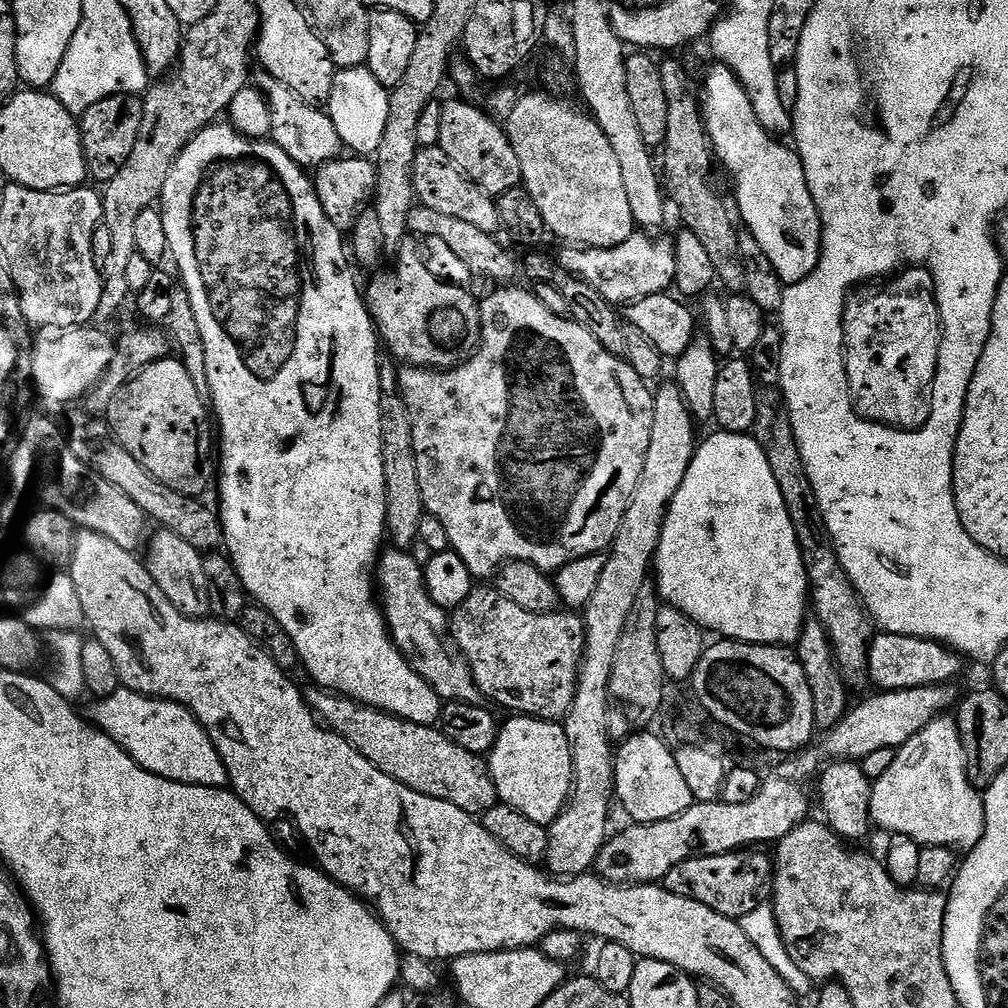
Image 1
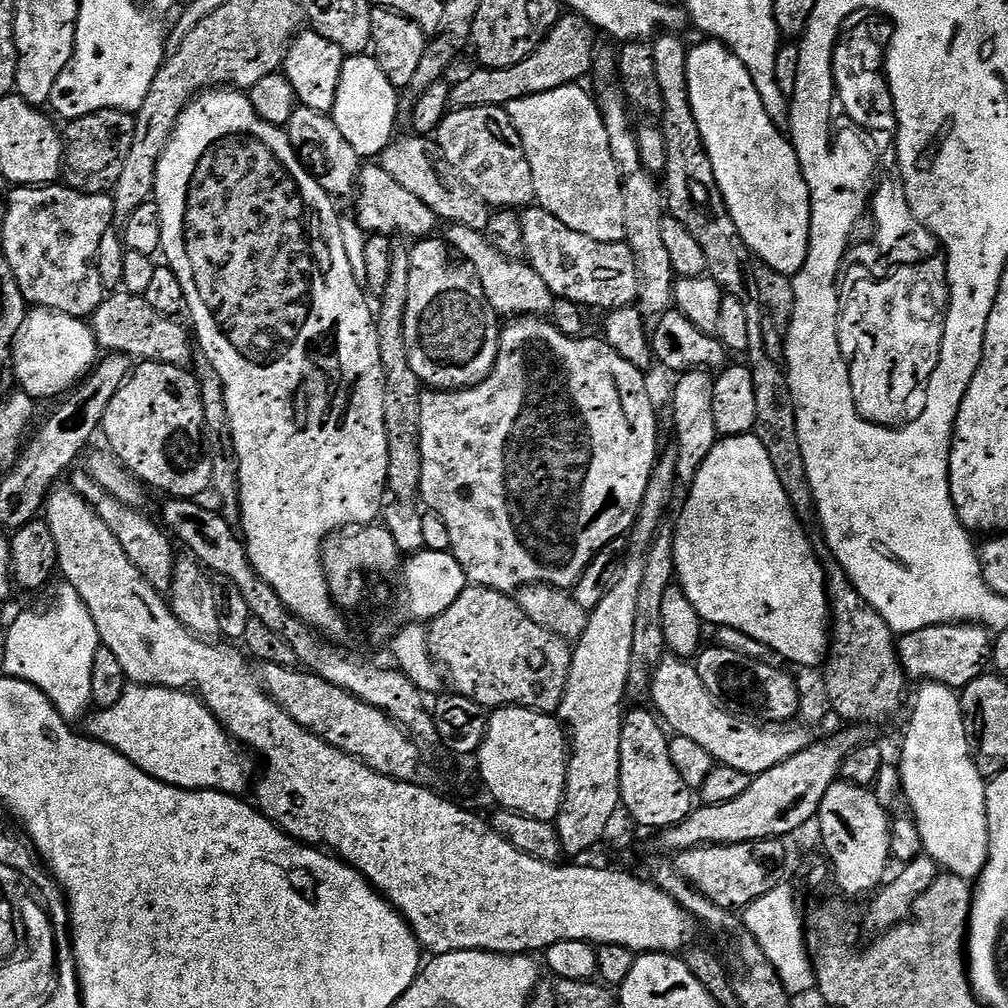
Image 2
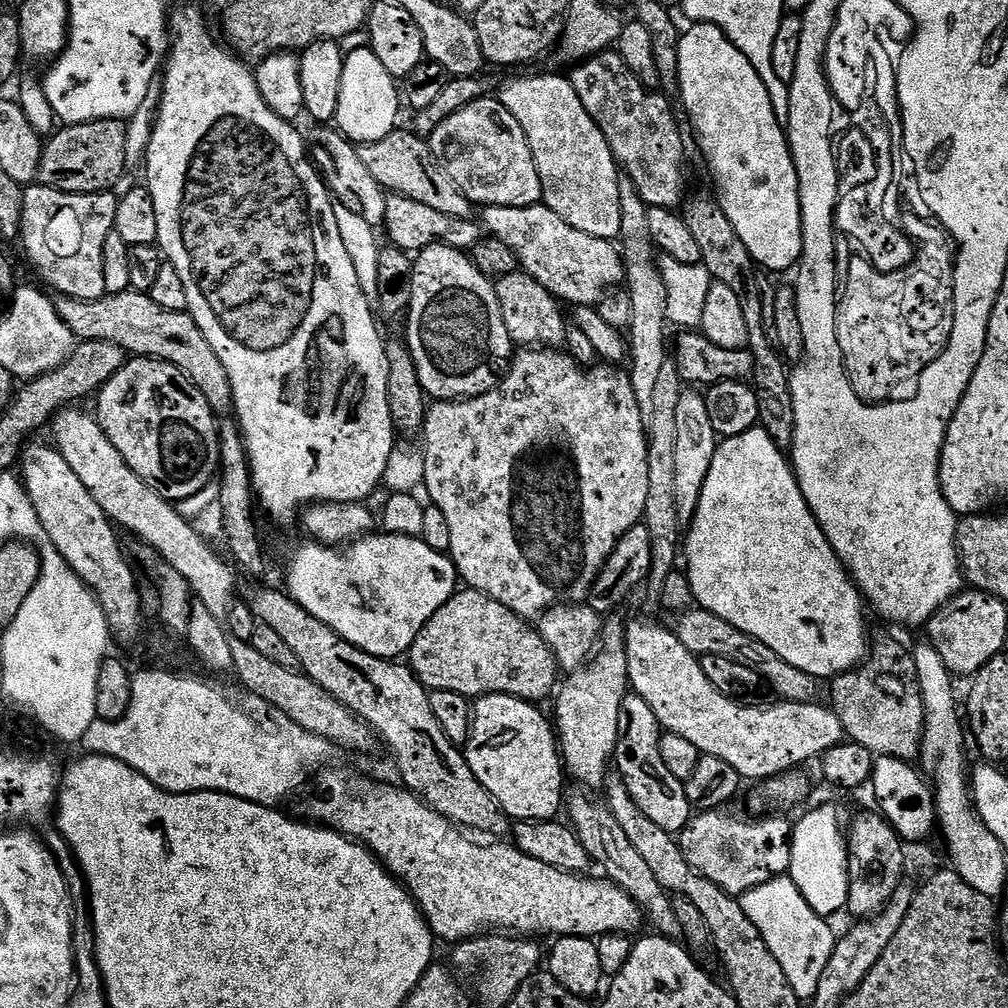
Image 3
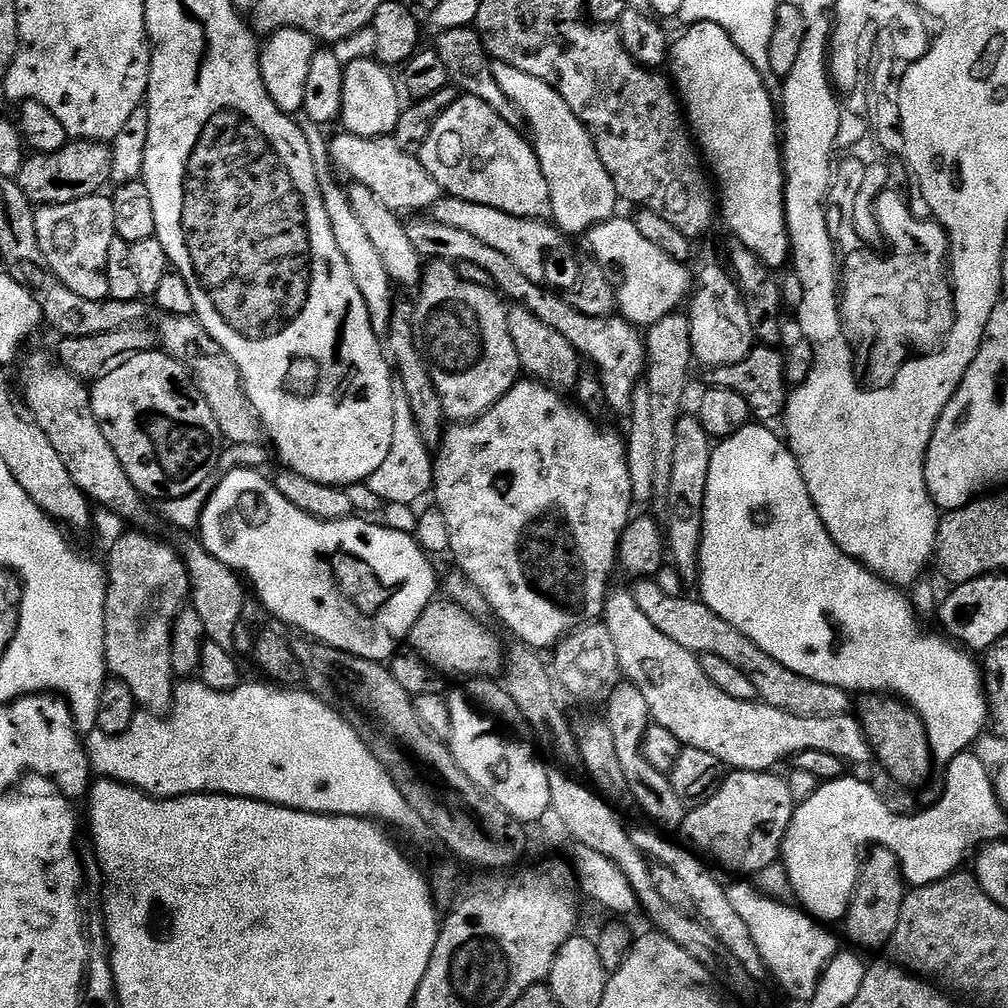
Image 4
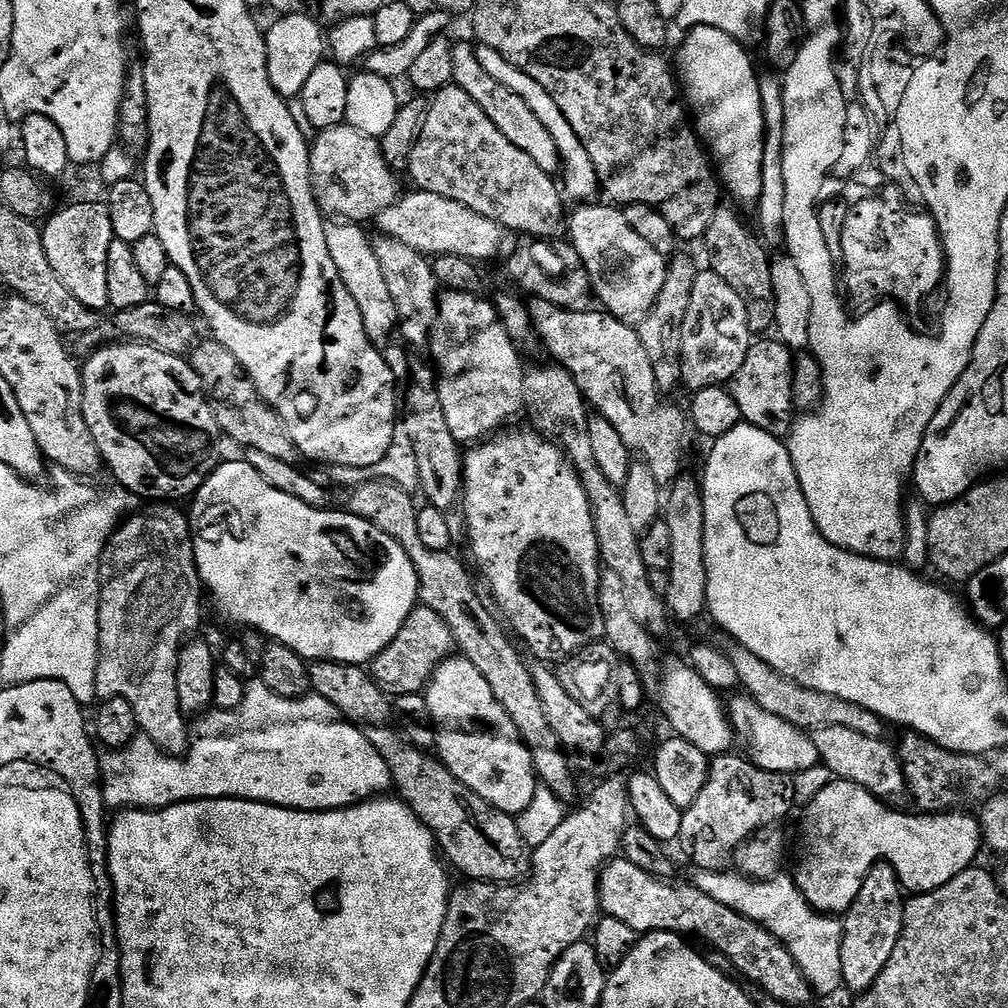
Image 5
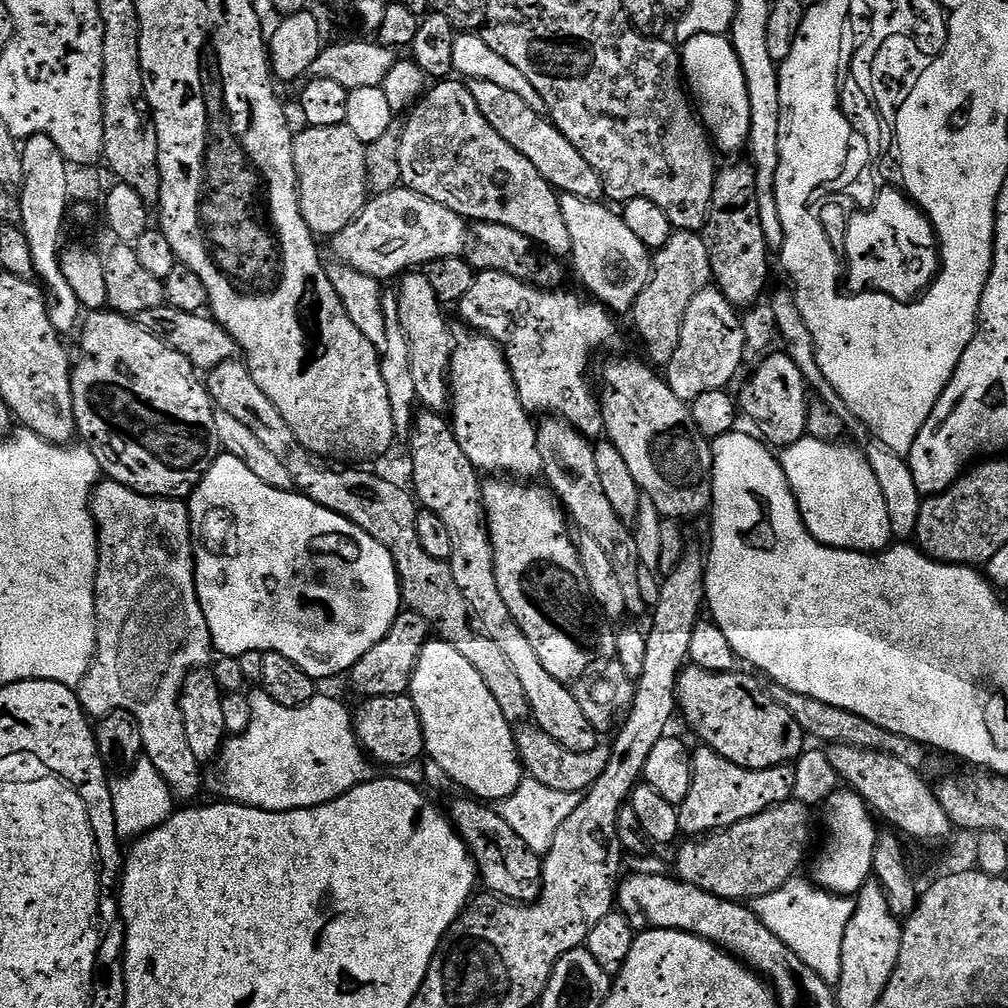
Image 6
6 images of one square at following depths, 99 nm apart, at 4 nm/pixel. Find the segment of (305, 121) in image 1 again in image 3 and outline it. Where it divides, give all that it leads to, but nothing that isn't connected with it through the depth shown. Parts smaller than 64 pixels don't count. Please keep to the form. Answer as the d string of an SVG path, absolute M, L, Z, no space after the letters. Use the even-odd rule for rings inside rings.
M316 126L312 133L307 133L306 144L310 149L311 159L322 173L322 179L328 185L331 195L341 200L350 210L354 210L354 214L362 214L362 218L366 218L372 228L379 229L386 218L386 193L374 178L374 174L366 170L357 145L332 126Z

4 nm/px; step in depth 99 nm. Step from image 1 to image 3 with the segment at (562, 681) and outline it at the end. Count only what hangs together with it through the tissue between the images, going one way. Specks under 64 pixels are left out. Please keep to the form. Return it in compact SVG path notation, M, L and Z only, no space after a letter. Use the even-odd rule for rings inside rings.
M465 587L422 626L406 660L420 683L434 692L450 690L469 698L506 694L541 702L548 695L549 699L557 687L558 665L539 631L528 624L531 623L525 617L514 614L502 602Z

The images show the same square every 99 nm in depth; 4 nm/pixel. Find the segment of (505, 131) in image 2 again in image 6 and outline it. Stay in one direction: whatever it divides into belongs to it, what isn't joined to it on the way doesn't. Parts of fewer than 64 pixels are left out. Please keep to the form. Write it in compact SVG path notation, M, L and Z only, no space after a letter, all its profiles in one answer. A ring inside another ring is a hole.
M456 78L433 83L416 107L407 113L403 126L398 146L398 162L402 166L400 183L403 187L434 202L442 202L442 206L454 210L454 214L469 222L508 226L527 236L534 245L553 252L553 257L571 257L570 230L566 230L566 218L562 218L557 189L548 184L538 170L534 170L534 162L530 162L530 158L514 150L514 146L510 146L510 142L506 142L506 138L502 138L502 134L498 134L498 130L494 130L486 118L482 118L482 110L478 110L474 103L474 94L470 94L467 83Z

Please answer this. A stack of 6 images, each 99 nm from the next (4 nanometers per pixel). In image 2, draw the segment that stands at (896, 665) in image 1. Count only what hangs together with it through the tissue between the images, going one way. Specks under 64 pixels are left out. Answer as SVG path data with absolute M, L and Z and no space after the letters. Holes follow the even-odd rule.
M939 624L938 626L926 626L922 630L905 632L899 637L898 651L900 665L904 668L904 674L912 682L938 682L947 688L963 690L968 683L974 682L979 676L985 674L992 659L992 646L994 640L985 629L971 624Z

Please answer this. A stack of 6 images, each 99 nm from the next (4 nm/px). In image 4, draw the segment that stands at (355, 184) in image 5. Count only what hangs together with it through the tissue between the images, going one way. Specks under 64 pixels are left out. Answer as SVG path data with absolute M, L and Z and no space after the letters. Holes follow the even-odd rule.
M344 130L341 136L332 136L330 151L332 163L337 173L344 172L349 181L361 184L374 194L382 206L397 214L420 214L423 210L431 210L442 199L438 182L426 174L426 166L422 166L419 155L402 150L391 135L386 136L355 136Z

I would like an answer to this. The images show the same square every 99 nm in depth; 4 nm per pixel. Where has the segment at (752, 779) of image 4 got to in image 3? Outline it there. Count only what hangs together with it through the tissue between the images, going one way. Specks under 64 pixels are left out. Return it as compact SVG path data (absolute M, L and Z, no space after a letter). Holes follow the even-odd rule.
M732 810L701 812L693 815L687 826L678 833L678 839L686 862L694 866L694 870L702 874L702 878L710 878L714 886L726 890L726 894L739 898L750 890L787 873L790 866L793 825L787 824L780 814L764 814L759 818L752 818L756 820L743 820L742 817L728 811Z

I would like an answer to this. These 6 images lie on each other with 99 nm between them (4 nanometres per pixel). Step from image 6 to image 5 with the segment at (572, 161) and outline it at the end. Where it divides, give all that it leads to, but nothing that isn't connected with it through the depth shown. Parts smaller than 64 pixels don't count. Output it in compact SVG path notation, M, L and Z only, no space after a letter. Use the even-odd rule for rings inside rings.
M453 43L452 54L454 58L452 84L466 90L466 94L470 94L470 98L474 98L474 102L478 102L478 106L482 106L486 118L490 118L490 122L494 122L494 126L498 126L498 130L502 130L503 136L508 141L514 142L514 146L518 146L518 150L522 150L522 154L528 155L537 166L542 166L542 170L546 170L550 174L559 173L562 165L558 146L554 146L554 138L550 134L550 130L546 130L546 126L542 126L542 122L538 122L534 110L530 110L530 106L526 106L526 102L522 102L522 98L518 98L518 94L514 94L514 90L506 90L506 86L502 86L502 82L498 82L498 78L486 74L482 62L478 62L476 48L473 45Z

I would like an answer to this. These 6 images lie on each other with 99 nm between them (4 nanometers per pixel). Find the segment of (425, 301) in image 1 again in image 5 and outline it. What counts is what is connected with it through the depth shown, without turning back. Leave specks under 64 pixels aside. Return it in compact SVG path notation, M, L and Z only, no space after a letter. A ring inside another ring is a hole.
M445 291L439 297L440 305L436 311L436 324L432 327L430 341L430 360L439 376L436 389L442 398L446 423L450 426L450 434L454 434L454 438L464 446L475 445L499 433L507 425L504 423L519 412L521 415L524 408L526 364L520 361L517 341L505 330L504 323L496 315L493 301L479 300L480 298L471 292Z

